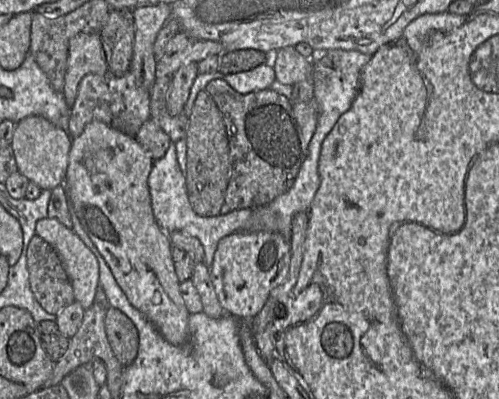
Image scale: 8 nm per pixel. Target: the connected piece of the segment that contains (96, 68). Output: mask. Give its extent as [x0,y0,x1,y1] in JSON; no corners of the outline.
[63,33,109,108]

